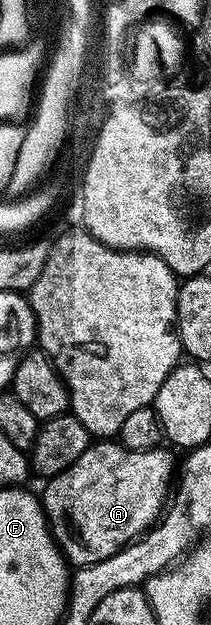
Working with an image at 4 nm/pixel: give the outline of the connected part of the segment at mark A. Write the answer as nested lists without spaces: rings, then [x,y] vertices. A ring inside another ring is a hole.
[[[101,439],[90,444],[64,473],[48,478],[43,492],[45,517],[70,566],[99,563],[115,555],[160,518],[175,481],[175,461],[173,465],[168,451],[165,447],[131,451],[116,440]]]

